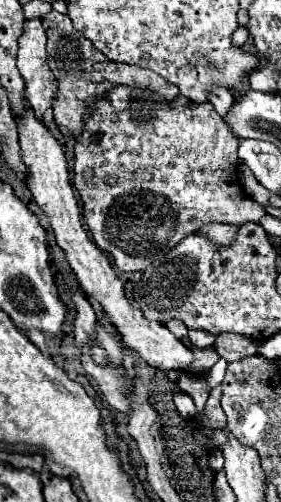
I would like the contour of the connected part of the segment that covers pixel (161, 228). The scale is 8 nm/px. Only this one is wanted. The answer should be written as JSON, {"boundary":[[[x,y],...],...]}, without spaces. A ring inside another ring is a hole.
{"boundary":[[[117,86],[95,106],[85,120],[81,140],[75,144],[75,188],[81,194],[83,216],[95,244],[113,256],[119,270],[145,270],[209,222],[245,224],[259,222],[265,216],[263,206],[249,200],[241,182],[237,182],[239,140],[209,102],[197,108],[169,108],[155,92]]]}

